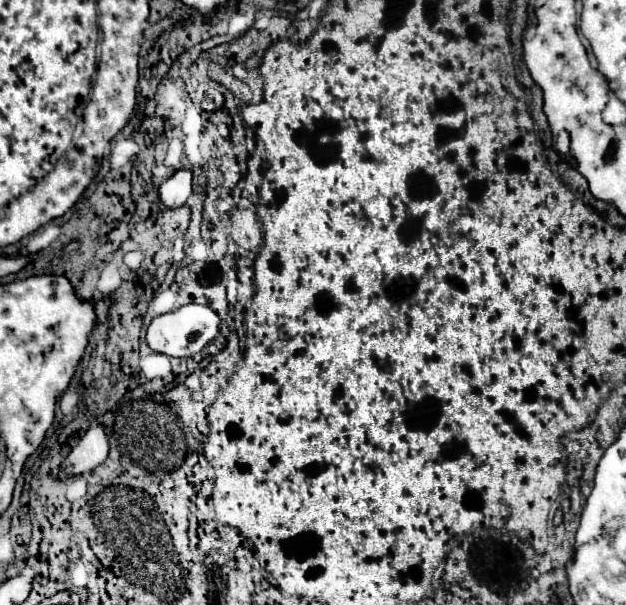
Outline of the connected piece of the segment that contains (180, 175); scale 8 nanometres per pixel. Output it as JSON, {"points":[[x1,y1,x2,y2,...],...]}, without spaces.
{"points":[[179,169,159,187,159,199,163,205,175,209,187,203,191,189,193,189,193,171]]}

